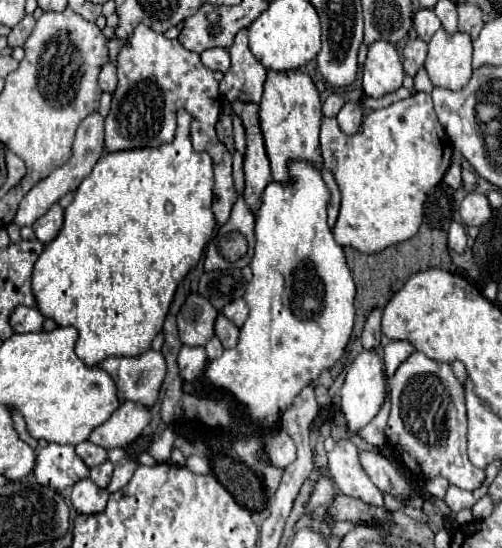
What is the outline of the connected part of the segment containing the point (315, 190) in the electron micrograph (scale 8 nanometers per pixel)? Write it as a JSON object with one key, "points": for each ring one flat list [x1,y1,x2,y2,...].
{"points":[[291,161,289,165,293,181,287,185,269,183,263,191,263,203,255,219,255,255,251,261,253,279,247,285,245,301,249,305,249,319,241,327,239,343,233,349,207,363,205,381,215,389,231,393,253,421,259,421,265,431,277,427,281,413,289,409,293,397,301,393,305,385,319,379,323,369,333,367,351,339,355,323,355,283,345,263,343,247,335,243,327,225,329,189,321,179,321,171,309,163]]}

